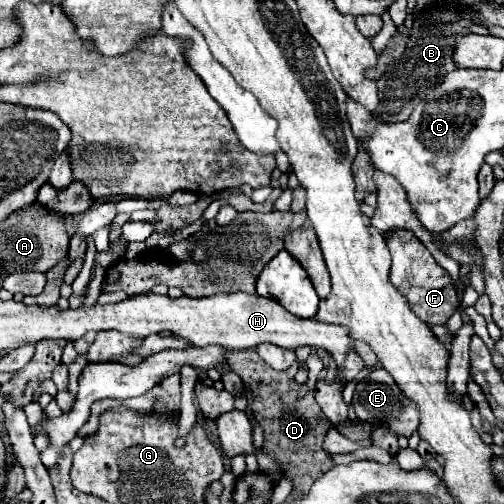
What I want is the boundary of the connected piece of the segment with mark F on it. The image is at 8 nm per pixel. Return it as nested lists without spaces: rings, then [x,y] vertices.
[[[391,228],[383,236],[385,236],[385,244],[391,252],[391,260],[393,260],[391,272],[389,272],[391,284],[395,284],[395,288],[407,298],[415,316],[419,316],[423,322],[445,324],[451,318],[451,314],[459,308],[455,286],[453,286],[453,280],[447,274],[447,270],[435,262],[431,252],[423,246],[423,242],[411,230]]]

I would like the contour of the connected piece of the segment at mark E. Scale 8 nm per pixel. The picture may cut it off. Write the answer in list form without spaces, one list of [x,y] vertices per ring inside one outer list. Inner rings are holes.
[[[383,368],[373,370],[365,380],[359,382],[359,386],[353,394],[353,408],[355,408],[355,414],[361,422],[367,422],[371,426],[385,424],[397,436],[409,438],[419,426],[419,408],[417,408],[417,404],[403,396],[399,386],[391,380],[389,372],[383,370]]]

